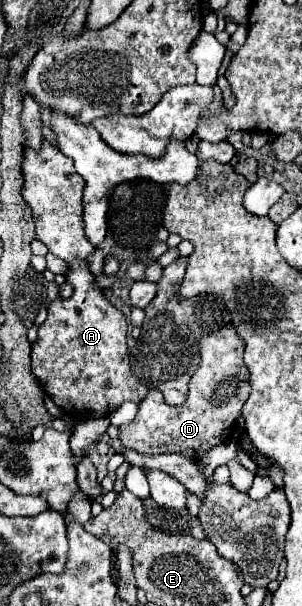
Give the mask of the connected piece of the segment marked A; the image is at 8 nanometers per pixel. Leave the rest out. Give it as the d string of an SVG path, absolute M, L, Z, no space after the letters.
M42 141L40 153L26 149L22 173L22 197L32 207L36 239L40 239L52 255L66 261L68 273L64 279L74 289L72 297L62 299L58 295L50 303L48 319L40 325L38 339L32 343L30 369L44 393L50 395L52 401L74 421L106 417L124 401L142 401L142 397L148 393L148 387L130 375L126 317L108 303L102 289L96 285L94 273L88 267L88 257L96 251L96 247L84 233L84 181L76 173L70 157L54 149L48 141Z

